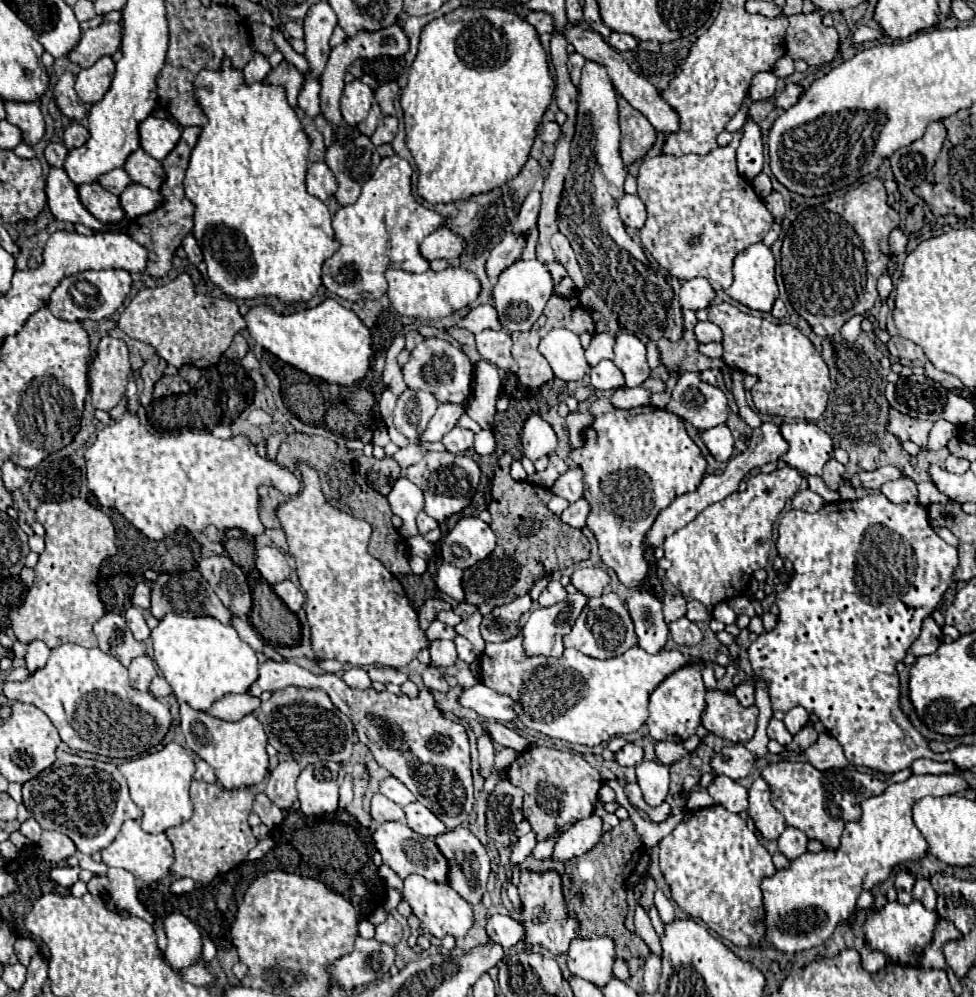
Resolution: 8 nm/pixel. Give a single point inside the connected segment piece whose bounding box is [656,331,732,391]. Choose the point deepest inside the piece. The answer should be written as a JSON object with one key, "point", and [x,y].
{"point":[683,356]}

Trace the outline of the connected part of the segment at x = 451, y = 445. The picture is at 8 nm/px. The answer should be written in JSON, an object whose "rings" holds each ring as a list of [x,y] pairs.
{"rings":[[[454,427],[452,431],[448,431],[442,439],[444,447],[448,453],[452,455],[460,455],[464,451],[468,451],[474,443],[474,433],[470,429],[462,429],[462,427]]]}

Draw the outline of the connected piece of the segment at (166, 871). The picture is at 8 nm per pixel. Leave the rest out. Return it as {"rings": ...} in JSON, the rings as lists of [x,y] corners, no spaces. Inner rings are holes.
{"rings":[[[130,819],[122,825],[116,839],[106,849],[102,849],[102,863],[106,863],[108,867],[126,869],[144,883],[156,883],[170,875],[170,867],[174,863],[174,851],[172,851],[172,843],[164,833],[156,833],[156,835],[144,833],[140,821]]]}

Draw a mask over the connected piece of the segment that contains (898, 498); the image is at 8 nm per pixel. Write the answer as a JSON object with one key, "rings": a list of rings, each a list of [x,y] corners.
{"rings":[[[910,477],[888,481],[880,489],[892,503],[918,503],[916,483]]]}

